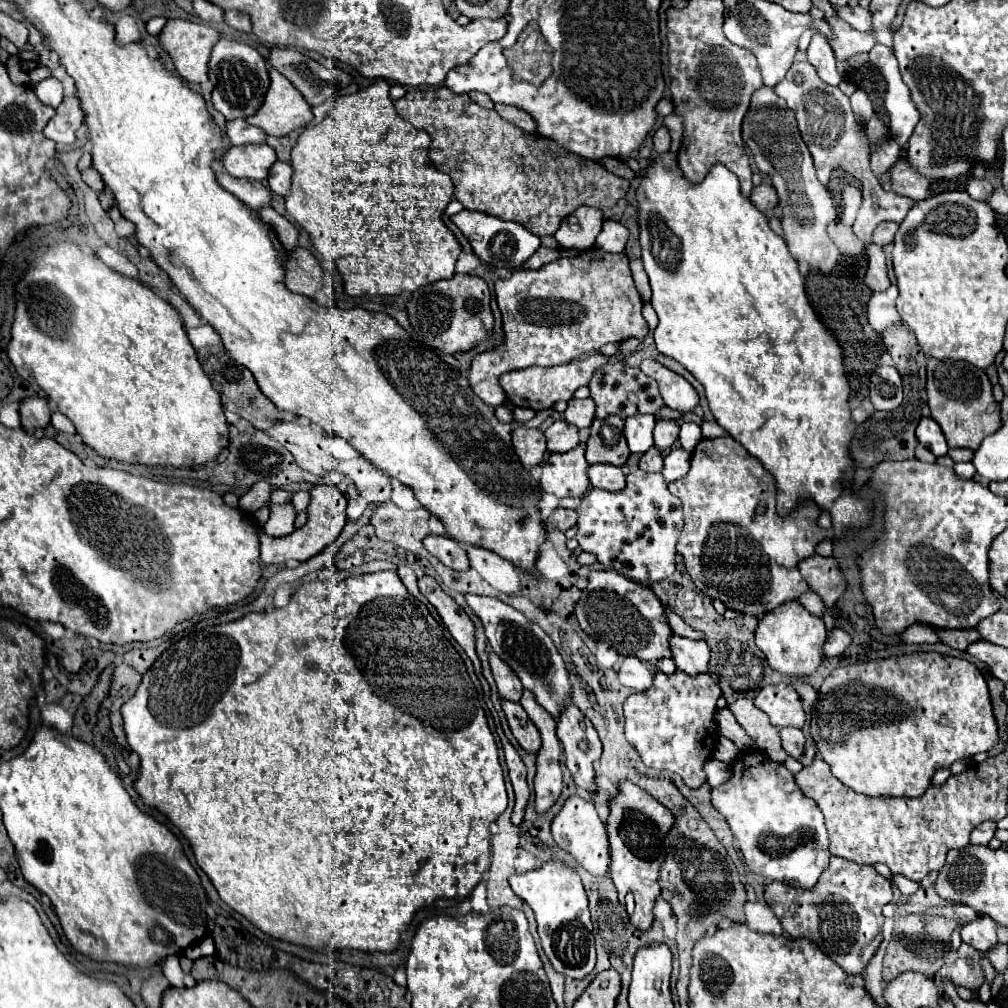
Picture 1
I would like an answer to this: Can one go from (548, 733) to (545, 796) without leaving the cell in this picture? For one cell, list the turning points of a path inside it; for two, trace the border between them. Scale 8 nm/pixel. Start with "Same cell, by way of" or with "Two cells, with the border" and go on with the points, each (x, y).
Same cell, by way of (546, 771)

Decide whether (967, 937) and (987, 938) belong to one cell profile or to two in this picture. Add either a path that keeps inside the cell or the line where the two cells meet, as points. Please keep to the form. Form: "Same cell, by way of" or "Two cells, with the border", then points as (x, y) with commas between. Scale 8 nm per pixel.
Same cell, by way of (971, 929), (984, 929)

